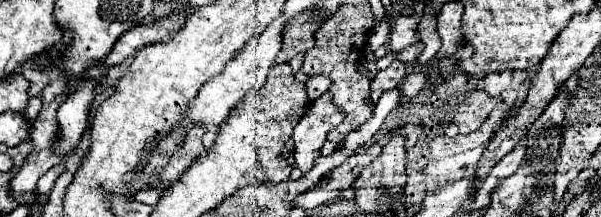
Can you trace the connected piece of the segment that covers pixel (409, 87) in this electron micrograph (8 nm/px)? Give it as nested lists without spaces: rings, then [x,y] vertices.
[[[418,70],[418,72],[410,74],[410,76],[406,76],[406,80],[404,80],[404,84],[400,86],[400,90],[402,90],[402,94],[404,94],[404,96],[414,98],[414,96],[422,90],[424,82],[426,82],[426,76],[424,76],[424,72],[422,72],[422,70]]]

